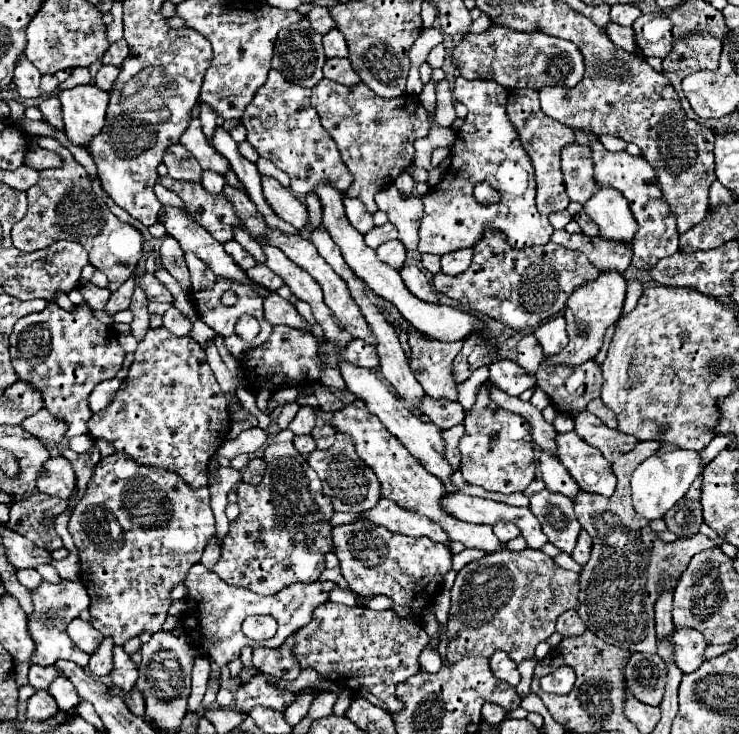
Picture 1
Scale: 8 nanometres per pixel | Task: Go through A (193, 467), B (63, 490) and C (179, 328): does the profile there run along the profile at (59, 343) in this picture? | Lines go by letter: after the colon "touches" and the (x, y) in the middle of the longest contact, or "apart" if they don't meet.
A: touches (87, 424)
B: apart
C: apart

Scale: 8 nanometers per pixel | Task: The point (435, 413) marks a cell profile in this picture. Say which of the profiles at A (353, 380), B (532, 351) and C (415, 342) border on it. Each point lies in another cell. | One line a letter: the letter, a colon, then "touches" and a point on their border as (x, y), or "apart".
A: touches (436, 425)
B: apart
C: touches (440, 399)

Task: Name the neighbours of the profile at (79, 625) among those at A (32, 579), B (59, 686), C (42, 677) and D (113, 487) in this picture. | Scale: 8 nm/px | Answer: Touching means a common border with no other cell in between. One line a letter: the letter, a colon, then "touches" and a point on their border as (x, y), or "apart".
A: apart
B: apart
C: apart
D: touches (96, 628)

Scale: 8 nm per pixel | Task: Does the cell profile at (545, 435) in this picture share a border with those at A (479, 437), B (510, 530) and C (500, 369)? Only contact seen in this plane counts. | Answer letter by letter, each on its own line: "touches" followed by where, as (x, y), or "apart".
A: touches (512, 412)
B: apart
C: touches (504, 391)

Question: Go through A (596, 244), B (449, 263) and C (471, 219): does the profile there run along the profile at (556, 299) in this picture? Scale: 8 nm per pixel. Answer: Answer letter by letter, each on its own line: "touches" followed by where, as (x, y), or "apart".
A: touches (579, 251)
B: touches (461, 272)
C: touches (507, 239)

